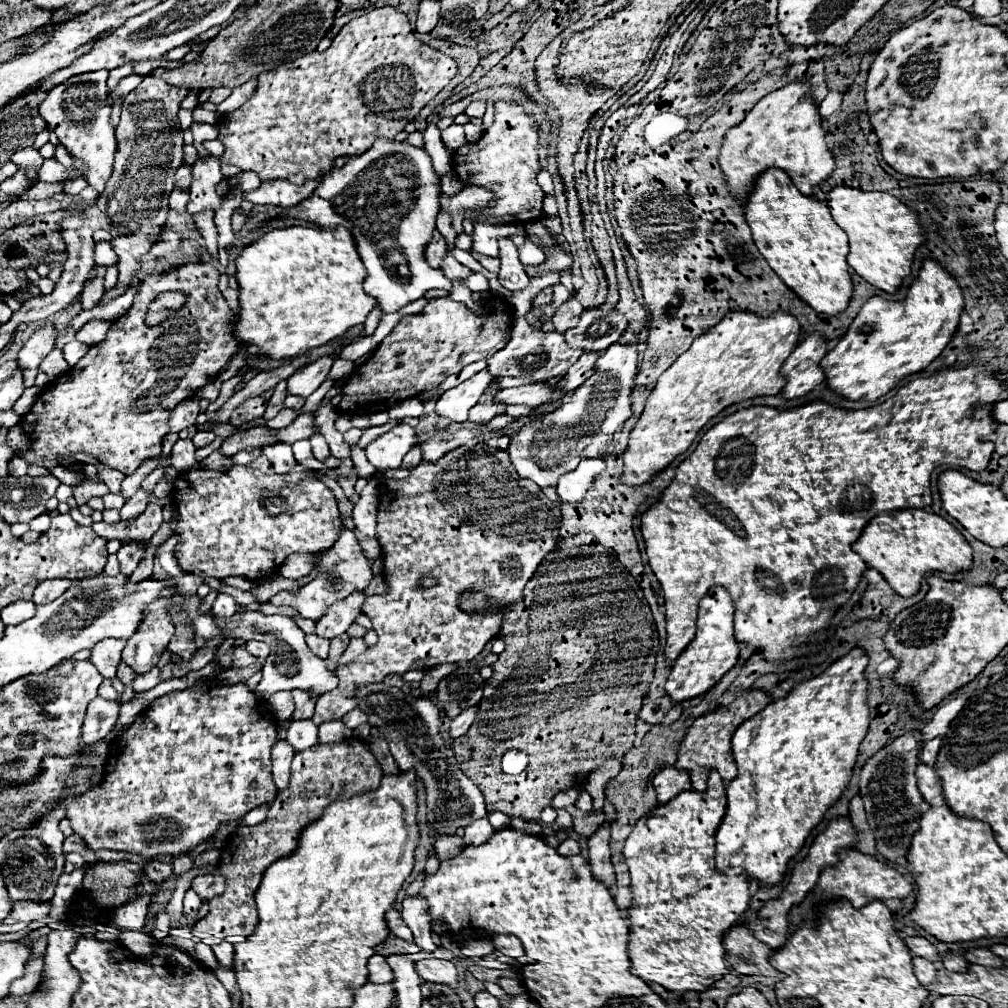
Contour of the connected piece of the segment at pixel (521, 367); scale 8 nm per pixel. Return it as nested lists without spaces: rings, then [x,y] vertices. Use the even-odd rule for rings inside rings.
[[[516,318],[512,326],[512,338],[510,342],[498,350],[488,360],[488,372],[492,376],[524,376],[524,372],[530,372],[530,376],[536,382],[548,382],[562,370],[568,370],[582,354],[582,348],[572,348],[566,344],[564,336],[558,332],[542,332],[540,328],[534,328],[526,322],[526,318]]]

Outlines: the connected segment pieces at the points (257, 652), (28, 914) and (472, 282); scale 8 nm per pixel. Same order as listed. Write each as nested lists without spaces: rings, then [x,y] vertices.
[[[250,640],[246,644],[246,650],[256,656],[256,658],[268,658],[270,656],[270,646],[266,642],[256,642],[256,640]]]
[[[12,902],[12,914],[4,918],[4,924],[14,922],[32,922],[32,920],[46,920],[50,912],[50,902],[34,904],[34,902]]]
[[[474,272],[470,278],[466,278],[466,286],[474,292],[484,292],[484,290],[488,290],[488,280],[484,274]]]

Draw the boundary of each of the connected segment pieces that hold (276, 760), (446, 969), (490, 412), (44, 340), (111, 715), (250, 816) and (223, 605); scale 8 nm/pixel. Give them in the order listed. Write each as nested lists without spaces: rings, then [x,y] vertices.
[[[276,742],[272,748],[272,776],[278,790],[290,784],[290,764],[294,758],[294,748],[288,742]]]
[[[420,958],[416,962],[416,972],[426,982],[446,984],[446,986],[452,986],[452,988],[458,984],[458,972],[456,972],[456,966],[454,966],[452,960]]]
[[[494,378],[494,380],[490,382],[490,386],[486,388],[486,392],[480,396],[478,404],[470,410],[470,416],[468,416],[470,422],[474,422],[474,424],[488,424],[494,416],[506,412],[508,406],[494,400],[496,392],[498,392],[498,378]]]
[[[46,324],[42,328],[38,328],[30,340],[24,344],[24,348],[18,354],[18,366],[22,370],[26,368],[38,368],[40,362],[44,360],[44,356],[54,348],[56,342],[56,326],[54,324]]]
[[[96,696],[90,702],[86,718],[84,718],[82,740],[92,744],[92,742],[98,742],[98,740],[106,738],[114,730],[116,722],[118,722],[118,716],[120,716],[120,702]]]
[[[260,806],[260,808],[256,808],[256,810],[250,810],[246,816],[240,818],[238,826],[252,826],[252,824],[256,824],[256,822],[262,822],[262,820],[266,818],[266,812],[268,812],[268,806]]]
[[[218,594],[214,606],[212,606],[212,614],[214,618],[218,618],[218,624],[222,624],[226,618],[230,618],[230,614],[238,612],[238,604],[234,602],[234,598],[230,598],[230,594]]]

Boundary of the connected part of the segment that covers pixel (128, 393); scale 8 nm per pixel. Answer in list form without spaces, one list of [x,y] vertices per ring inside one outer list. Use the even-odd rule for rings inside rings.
[[[198,262],[170,270],[170,286],[160,284],[160,278],[148,278],[152,280],[152,284],[144,284],[142,280],[138,286],[138,294],[134,296],[134,304],[124,316],[112,322],[106,340],[92,346],[74,368],[60,376],[56,384],[48,384],[32,410],[20,418],[18,426],[32,440],[32,450],[22,458],[28,464],[54,468],[60,456],[74,458],[74,454],[82,452],[104,462],[106,466],[118,468],[122,474],[132,474],[146,458],[160,456],[164,436],[170,432],[168,418],[174,406],[192,396],[210,380],[214,380],[220,368],[238,352],[238,342],[230,334],[232,310],[218,290],[218,276],[220,272],[216,270],[216,266],[212,266],[210,262]],[[148,286],[154,288],[154,294],[162,290],[180,290],[188,296],[188,302],[164,324],[150,328],[144,324],[146,310],[152,302],[152,288],[148,290]]]

